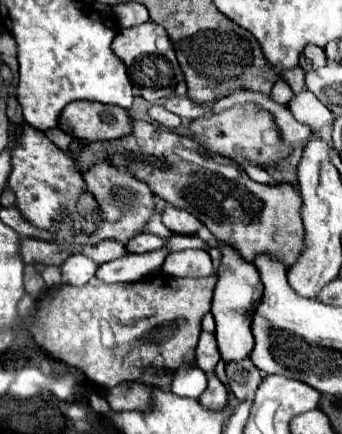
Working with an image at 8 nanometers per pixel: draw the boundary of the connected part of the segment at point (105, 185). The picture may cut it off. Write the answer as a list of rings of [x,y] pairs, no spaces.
[[[98,160],[94,162],[86,172],[82,172],[88,192],[94,196],[98,202],[98,216],[96,216],[96,230],[90,234],[84,244],[82,242],[72,242],[66,244],[64,248],[70,250],[82,250],[84,246],[98,244],[102,240],[120,240],[128,242],[132,236],[142,232],[148,224],[148,220],[154,214],[154,194],[146,186],[146,182],[134,178],[128,170],[128,166],[114,166],[110,160]]]

